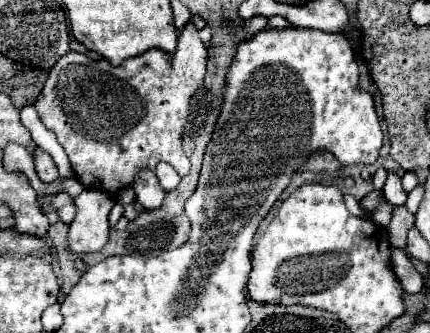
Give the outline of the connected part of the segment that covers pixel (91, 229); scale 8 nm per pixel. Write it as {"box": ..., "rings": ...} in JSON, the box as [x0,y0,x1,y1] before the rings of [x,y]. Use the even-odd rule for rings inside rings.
{"box":[68,189,112,253],"rings":[[[84,189],[76,199],[76,217],[68,231],[68,249],[74,253],[100,251],[108,243],[108,213],[112,199],[100,191]]]}

